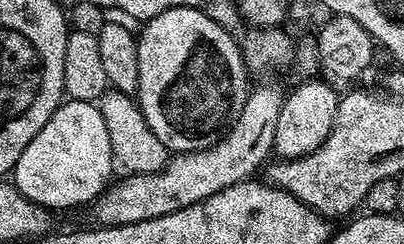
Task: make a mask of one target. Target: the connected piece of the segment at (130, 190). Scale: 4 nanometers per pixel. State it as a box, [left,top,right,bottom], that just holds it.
[94,82,285,228]

